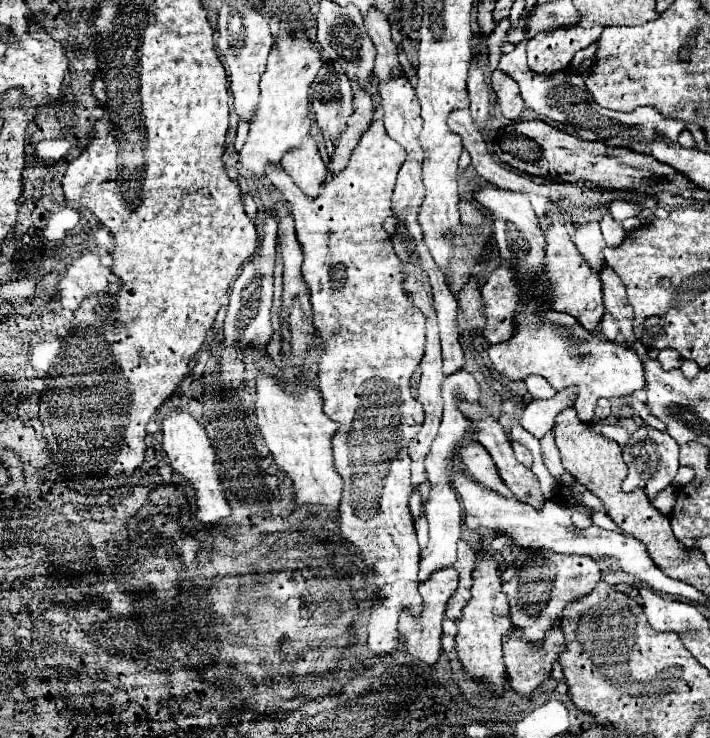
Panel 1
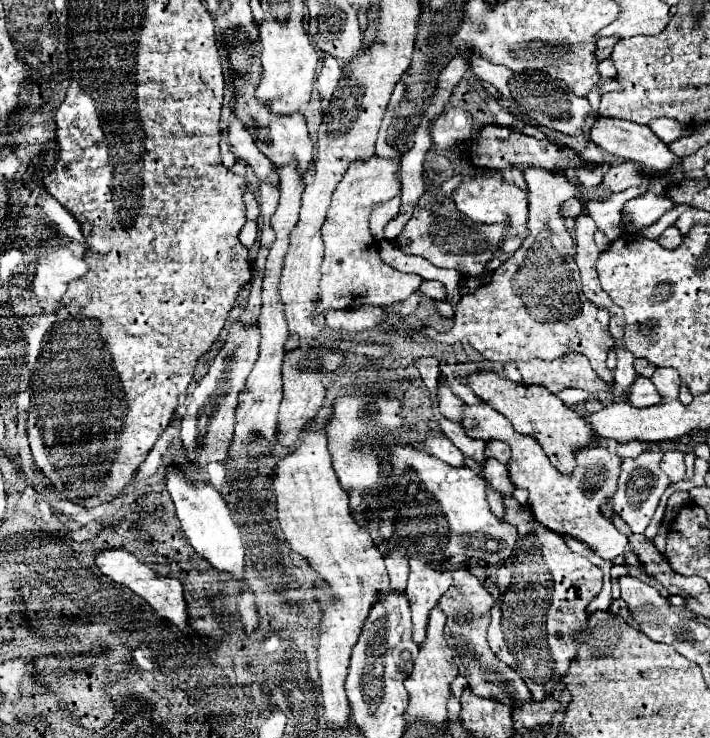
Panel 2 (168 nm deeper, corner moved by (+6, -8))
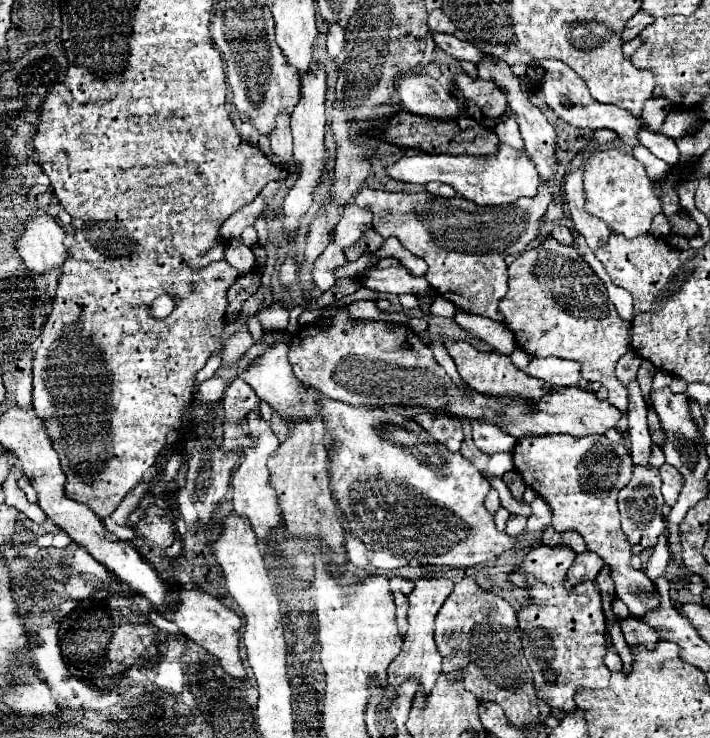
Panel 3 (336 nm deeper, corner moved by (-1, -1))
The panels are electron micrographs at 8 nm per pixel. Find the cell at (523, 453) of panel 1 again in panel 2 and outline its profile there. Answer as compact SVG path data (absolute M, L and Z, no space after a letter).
M487 441L485 455L487 457L495 457L503 465L509 465L509 445L503 443L503 441Z

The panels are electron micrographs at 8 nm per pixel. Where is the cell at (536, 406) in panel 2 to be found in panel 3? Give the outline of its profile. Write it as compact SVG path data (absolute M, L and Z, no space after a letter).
M444 338L442 342L444 342L448 354L452 356L458 374L462 376L462 380L472 390L478 390L478 392L484 392L484 394L490 394L490 396L524 396L528 400L540 400L540 396L544 396L544 392L548 392L548 388L542 380L532 378L526 372L518 370L512 364L510 356L504 356L496 350L482 352L468 342L458 342L458 340L450 340L450 338Z

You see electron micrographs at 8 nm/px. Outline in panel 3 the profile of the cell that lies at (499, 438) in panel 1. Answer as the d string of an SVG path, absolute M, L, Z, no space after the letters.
M538 544L530 548L524 562L518 566L532 584L530 590L526 590L532 604L518 612L524 656L534 674L536 696L550 706L554 718L564 718L568 712L576 710L574 694L578 688L604 688L610 680L610 670L604 666L606 620L598 584L580 582L574 592L564 590L564 576L574 558L576 554L568 546L546 548Z

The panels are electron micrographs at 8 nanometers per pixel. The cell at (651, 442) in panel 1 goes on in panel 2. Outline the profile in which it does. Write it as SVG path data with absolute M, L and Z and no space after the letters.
M647 449L635 459L623 459L619 473L619 487L613 495L613 507L623 517L623 521L631 527L633 533L643 533L659 505L663 491L669 487L669 477L661 471L659 463L663 459L663 449Z

